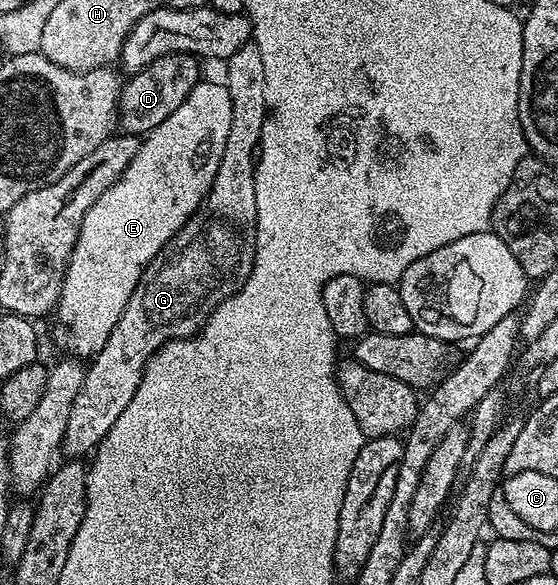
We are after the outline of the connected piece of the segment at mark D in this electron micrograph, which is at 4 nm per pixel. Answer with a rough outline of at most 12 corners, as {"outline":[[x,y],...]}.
{"outline":[[194,55],[157,57],[122,84],[117,127],[157,129],[201,82]]}

